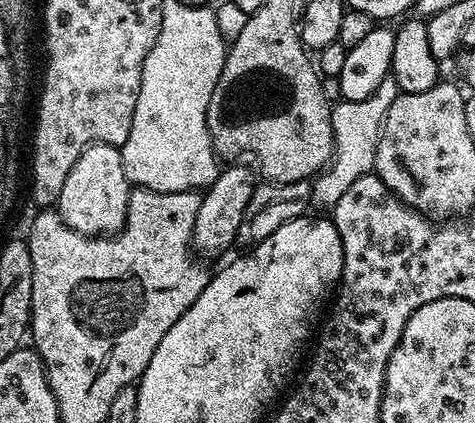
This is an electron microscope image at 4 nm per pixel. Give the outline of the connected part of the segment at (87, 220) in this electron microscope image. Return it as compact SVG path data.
M95 142L87 147L63 180L56 211L67 228L90 236L112 236L125 227L131 184L123 172L118 147Z

